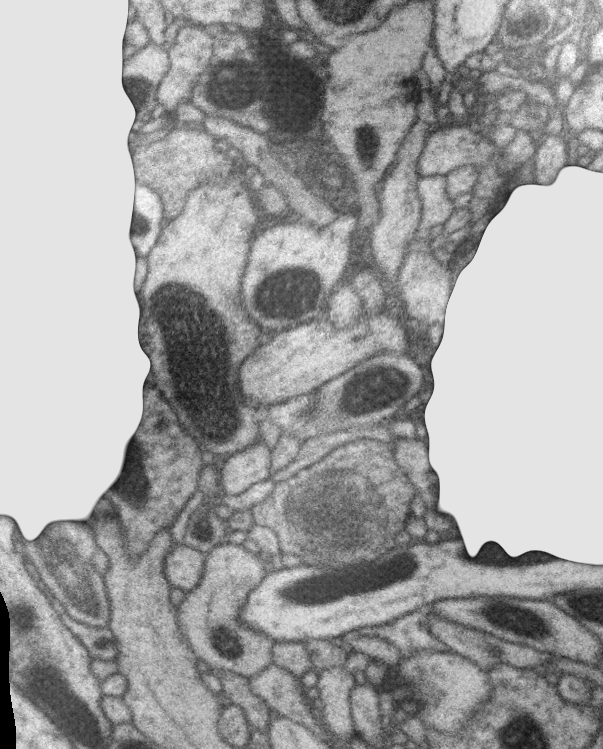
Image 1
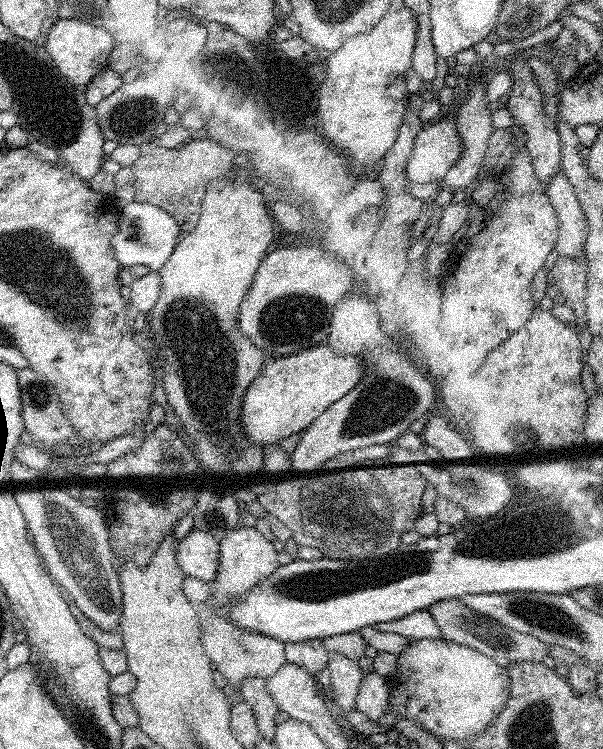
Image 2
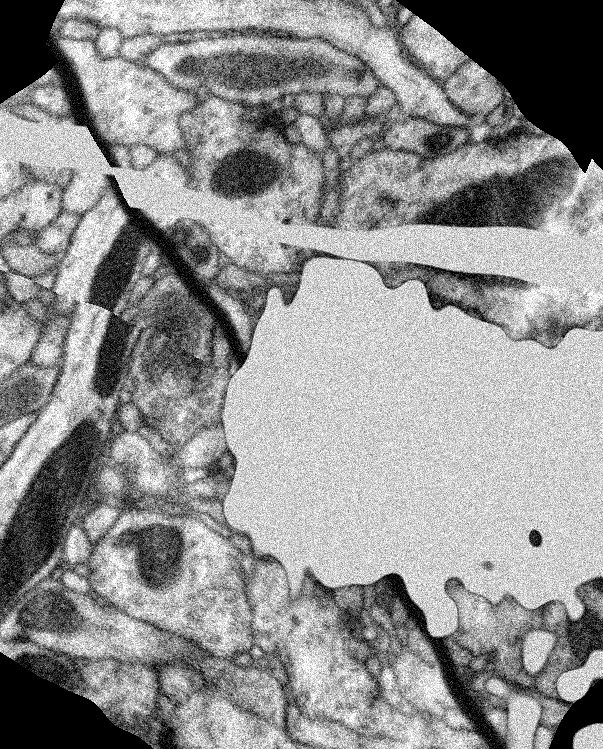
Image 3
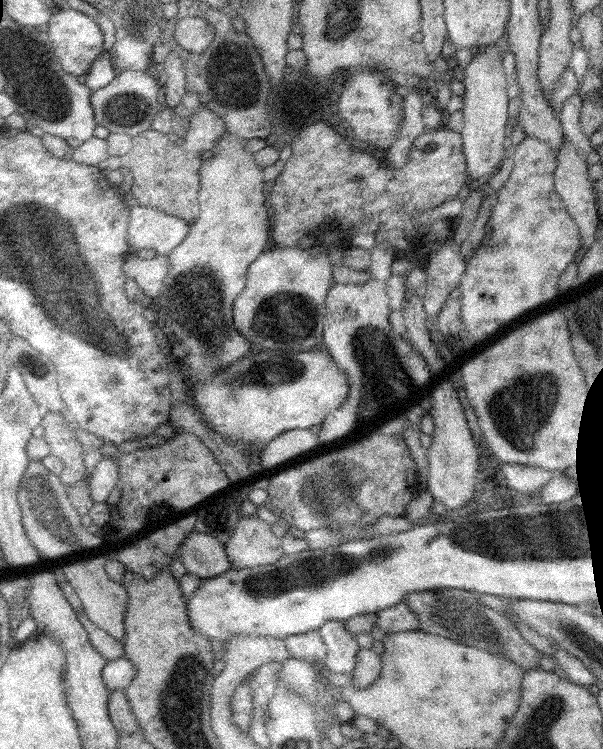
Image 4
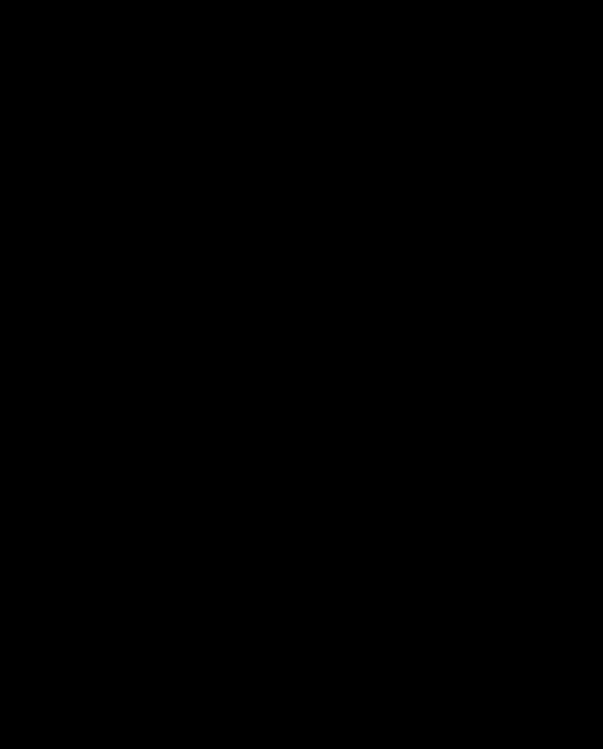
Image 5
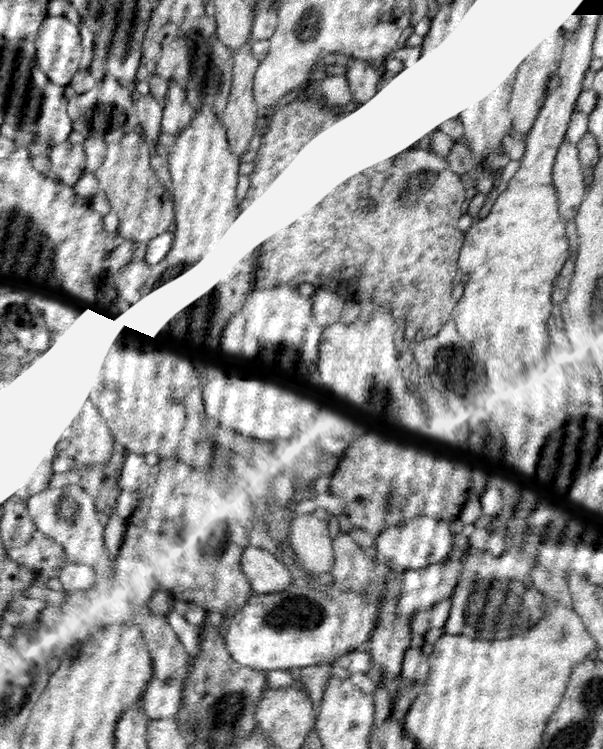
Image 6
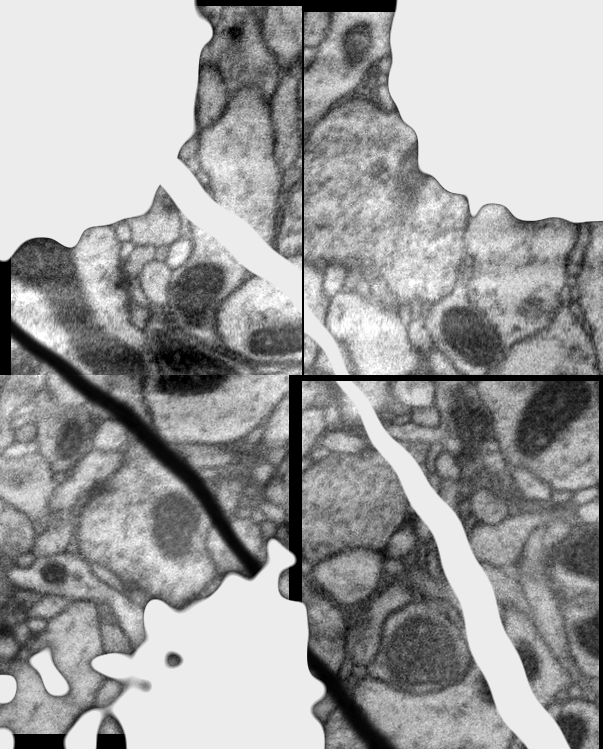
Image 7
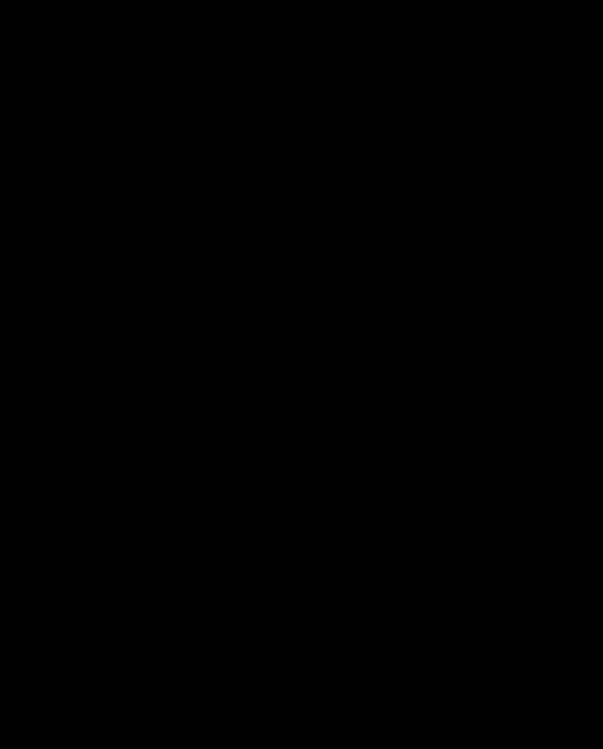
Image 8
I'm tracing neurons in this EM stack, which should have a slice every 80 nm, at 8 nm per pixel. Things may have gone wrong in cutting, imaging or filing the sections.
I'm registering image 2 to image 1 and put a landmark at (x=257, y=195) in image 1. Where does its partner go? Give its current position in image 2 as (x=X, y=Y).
(x=265, y=212)

